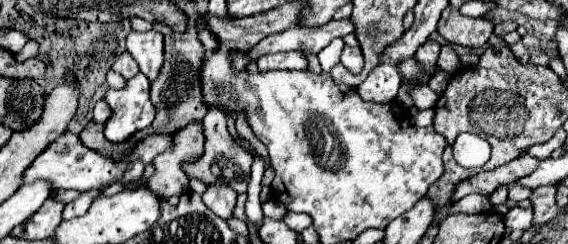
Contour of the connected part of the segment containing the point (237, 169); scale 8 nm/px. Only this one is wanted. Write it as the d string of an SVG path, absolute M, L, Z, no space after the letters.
M211 106L207 116L203 118L203 128L205 128L205 154L195 160L195 162L185 162L181 168L187 176L197 178L205 184L225 184L233 188L235 192L247 192L249 176L251 176L251 162L253 158L247 156L245 150L233 144L229 130L227 130L227 114L221 106Z

